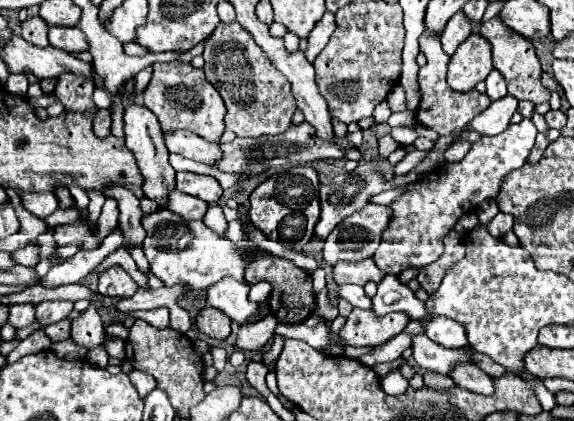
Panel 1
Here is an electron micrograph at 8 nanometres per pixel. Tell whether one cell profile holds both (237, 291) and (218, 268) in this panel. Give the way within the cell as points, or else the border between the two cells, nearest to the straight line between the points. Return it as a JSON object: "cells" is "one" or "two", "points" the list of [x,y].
{"cells":"two","points":[[206,290],[209,286],[220,282],[227,276],[244,281]]}

